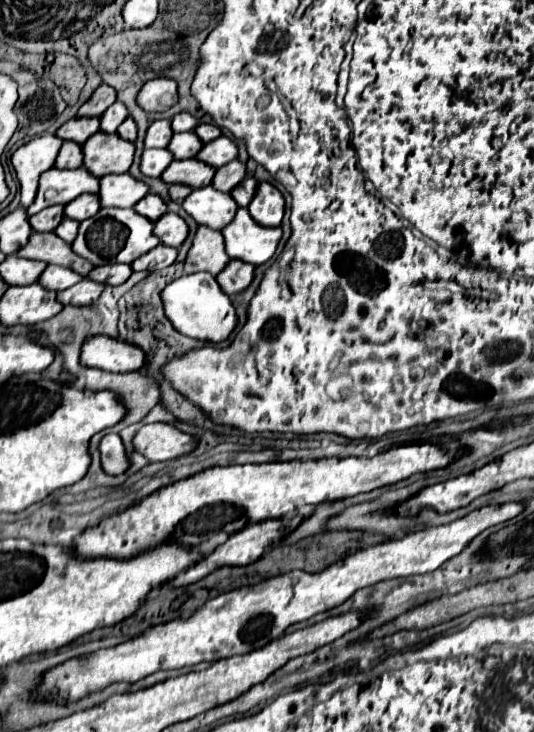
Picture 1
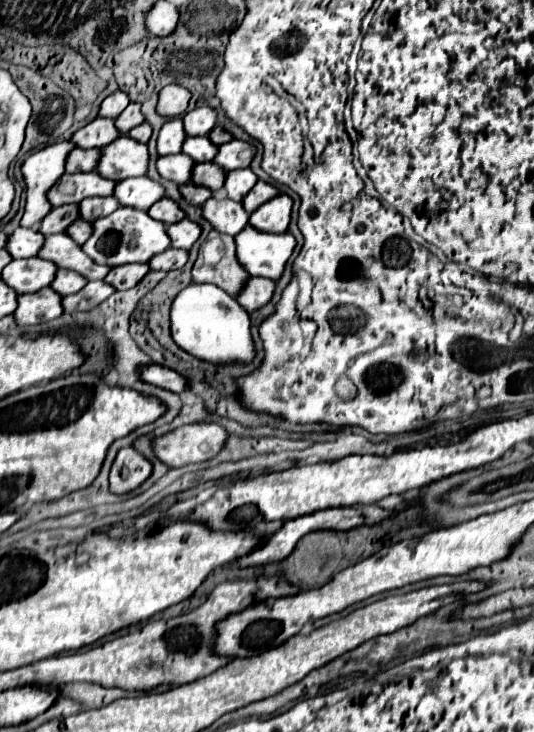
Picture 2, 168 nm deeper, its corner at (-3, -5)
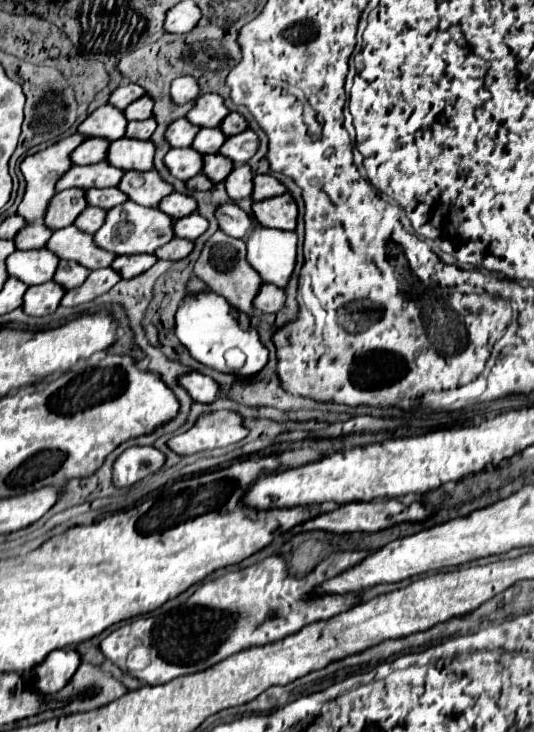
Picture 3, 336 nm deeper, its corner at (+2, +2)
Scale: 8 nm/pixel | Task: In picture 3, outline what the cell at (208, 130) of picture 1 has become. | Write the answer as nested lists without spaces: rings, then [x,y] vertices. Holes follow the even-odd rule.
[[[230,113],[230,115],[222,121],[220,129],[222,129],[226,135],[232,137],[232,135],[238,135],[238,133],[246,131],[246,129],[248,129],[248,123],[246,123],[246,119],[244,119],[240,113]]]

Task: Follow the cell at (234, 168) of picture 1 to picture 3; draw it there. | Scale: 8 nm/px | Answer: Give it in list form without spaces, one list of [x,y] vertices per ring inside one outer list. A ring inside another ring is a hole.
[[[240,165],[234,167],[232,173],[226,177],[226,191],[230,195],[232,201],[236,199],[244,199],[252,195],[252,169],[248,165]]]

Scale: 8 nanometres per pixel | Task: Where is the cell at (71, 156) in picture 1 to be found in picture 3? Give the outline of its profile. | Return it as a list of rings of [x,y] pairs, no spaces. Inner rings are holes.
[[[92,137],[86,139],[74,153],[72,153],[72,163],[74,165],[92,165],[92,163],[100,163],[106,159],[108,155],[108,139],[102,137]]]

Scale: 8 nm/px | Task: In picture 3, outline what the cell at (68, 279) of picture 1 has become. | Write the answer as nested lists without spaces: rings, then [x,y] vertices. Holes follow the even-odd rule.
[[[60,261],[54,281],[60,283],[64,289],[74,289],[74,287],[82,285],[88,275],[90,275],[90,269],[86,269],[84,265],[80,265],[76,261]]]

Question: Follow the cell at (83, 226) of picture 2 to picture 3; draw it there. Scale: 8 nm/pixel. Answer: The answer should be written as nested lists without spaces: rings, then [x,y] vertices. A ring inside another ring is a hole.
[[[86,207],[78,219],[76,219],[76,227],[86,231],[86,233],[96,233],[102,225],[104,225],[104,219],[106,219],[106,211],[100,209],[100,207]]]

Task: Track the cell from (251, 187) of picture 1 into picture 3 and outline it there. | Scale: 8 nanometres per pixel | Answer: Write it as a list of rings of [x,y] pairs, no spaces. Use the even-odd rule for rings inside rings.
[[[256,175],[254,177],[254,191],[252,191],[254,201],[278,197],[284,193],[286,193],[286,187],[276,177],[272,177],[272,175]]]

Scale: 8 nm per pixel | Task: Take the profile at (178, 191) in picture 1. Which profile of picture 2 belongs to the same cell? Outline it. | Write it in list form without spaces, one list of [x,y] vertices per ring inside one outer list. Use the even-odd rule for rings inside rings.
[[[183,184],[183,186],[179,186],[179,192],[181,192],[181,196],[185,198],[185,202],[189,202],[189,204],[203,204],[213,192],[209,190],[209,188],[205,188],[205,186],[197,186],[197,184]]]

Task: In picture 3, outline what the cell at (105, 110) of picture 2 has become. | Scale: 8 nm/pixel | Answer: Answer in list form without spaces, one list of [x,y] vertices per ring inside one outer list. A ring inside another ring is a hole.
[[[124,83],[120,85],[112,95],[110,95],[110,105],[126,109],[130,103],[134,103],[136,99],[140,99],[142,95],[146,95],[146,89],[134,83]]]

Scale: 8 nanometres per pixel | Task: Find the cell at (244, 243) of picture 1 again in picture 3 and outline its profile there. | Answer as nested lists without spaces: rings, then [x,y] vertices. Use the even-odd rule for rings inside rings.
[[[256,227],[246,247],[248,261],[256,267],[262,281],[286,289],[296,265],[296,233]]]

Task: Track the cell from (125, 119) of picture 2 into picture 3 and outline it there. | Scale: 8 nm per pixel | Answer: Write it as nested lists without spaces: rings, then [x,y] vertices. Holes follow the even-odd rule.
[[[144,95],[140,101],[136,101],[130,107],[126,107],[124,115],[126,115],[128,121],[132,121],[132,119],[150,119],[152,117],[152,107],[154,107],[152,97]]]

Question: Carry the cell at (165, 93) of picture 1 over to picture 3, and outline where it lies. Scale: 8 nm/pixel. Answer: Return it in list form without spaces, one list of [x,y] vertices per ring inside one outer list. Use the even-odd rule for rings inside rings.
[[[184,75],[184,77],[178,77],[172,81],[172,99],[174,103],[182,105],[182,103],[188,103],[188,101],[196,101],[200,97],[200,87],[198,87],[198,81],[190,75]]]

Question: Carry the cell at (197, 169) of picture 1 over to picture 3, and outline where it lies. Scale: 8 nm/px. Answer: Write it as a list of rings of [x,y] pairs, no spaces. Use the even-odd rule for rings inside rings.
[[[220,153],[204,157],[204,171],[202,173],[206,173],[212,179],[212,183],[224,181],[232,169],[234,169],[232,159],[228,159],[228,157],[220,155]]]

